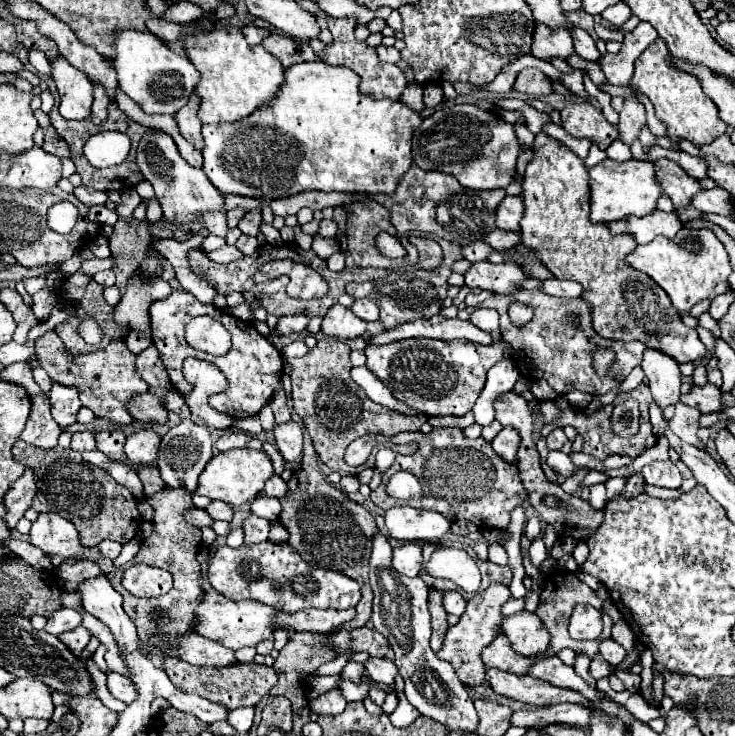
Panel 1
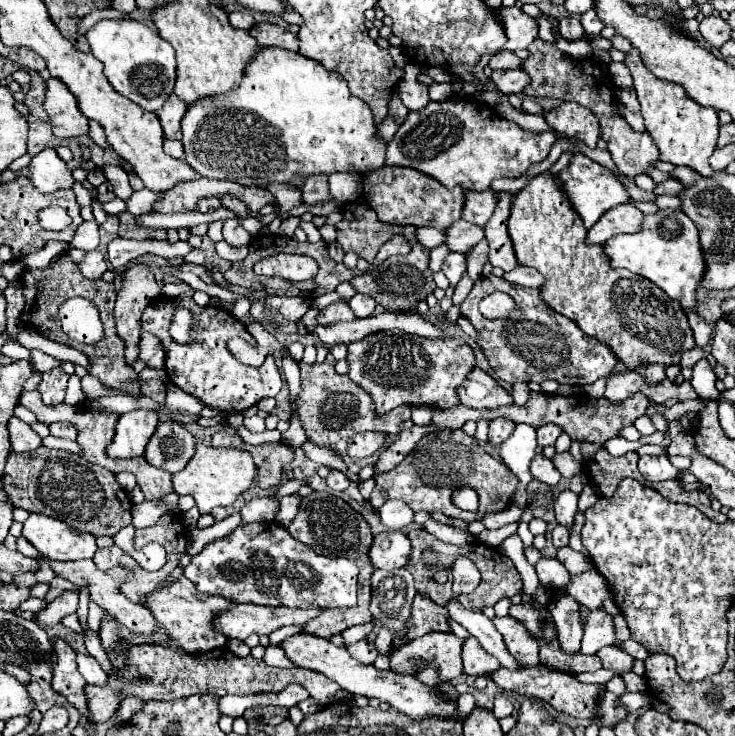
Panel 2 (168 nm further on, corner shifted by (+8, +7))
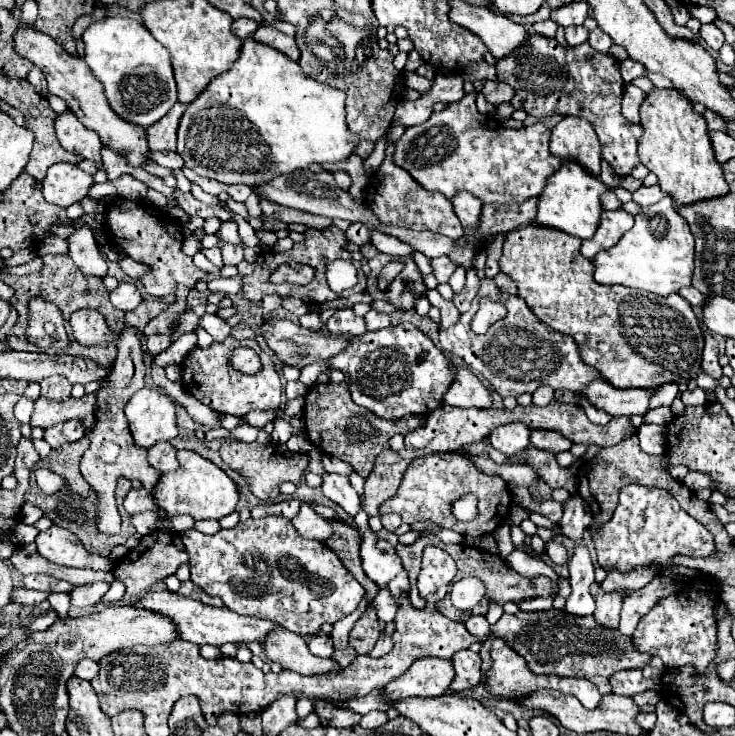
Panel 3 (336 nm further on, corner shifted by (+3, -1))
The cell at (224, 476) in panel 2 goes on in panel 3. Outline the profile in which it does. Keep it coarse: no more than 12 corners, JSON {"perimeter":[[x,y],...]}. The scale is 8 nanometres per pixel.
{"perimeter":[[178,450],[152,490],[166,516],[220,520],[240,496],[216,464]]}

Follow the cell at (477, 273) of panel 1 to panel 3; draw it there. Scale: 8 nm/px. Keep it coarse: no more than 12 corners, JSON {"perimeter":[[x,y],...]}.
{"perimeter":[[446,256],[432,258],[430,266],[438,282],[448,282],[456,266]]}

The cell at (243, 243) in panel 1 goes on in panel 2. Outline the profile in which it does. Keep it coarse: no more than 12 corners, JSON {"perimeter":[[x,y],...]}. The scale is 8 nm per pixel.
{"perimeter":[[217,242],[217,254],[229,262],[247,256],[247,246]]}

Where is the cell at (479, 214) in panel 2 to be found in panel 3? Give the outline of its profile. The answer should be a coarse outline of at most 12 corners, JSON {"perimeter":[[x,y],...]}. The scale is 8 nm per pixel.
{"perimeter":[[468,192],[450,202],[464,228],[478,224],[482,202]]}

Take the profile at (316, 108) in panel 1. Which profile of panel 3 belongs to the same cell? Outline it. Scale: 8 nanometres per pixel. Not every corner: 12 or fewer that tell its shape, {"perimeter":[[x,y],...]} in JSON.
{"perimeter":[[244,40],[186,106],[200,176],[264,184],[358,144],[346,94]]}

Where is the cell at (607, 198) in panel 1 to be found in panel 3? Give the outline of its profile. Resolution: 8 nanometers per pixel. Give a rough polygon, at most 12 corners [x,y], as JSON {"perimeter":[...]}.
{"perimeter":[[564,162],[538,196],[534,226],[592,238],[608,188]]}

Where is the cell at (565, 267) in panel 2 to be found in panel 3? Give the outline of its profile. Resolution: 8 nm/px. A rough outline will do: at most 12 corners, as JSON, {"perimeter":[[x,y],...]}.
{"perimeter":[[506,234],[500,272],[616,388],[688,384],[680,294],[592,280],[580,238]]}

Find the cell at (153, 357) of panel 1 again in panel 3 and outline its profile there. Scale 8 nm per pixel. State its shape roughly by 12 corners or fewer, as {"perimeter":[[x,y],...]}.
{"perimeter":[[166,334],[148,336],[146,342],[148,354],[164,352],[172,338]]}

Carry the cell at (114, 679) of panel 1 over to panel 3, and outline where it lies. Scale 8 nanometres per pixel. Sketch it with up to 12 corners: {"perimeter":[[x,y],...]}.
{"perimeter":[[84,658],[76,664],[74,676],[92,680],[98,662]]}

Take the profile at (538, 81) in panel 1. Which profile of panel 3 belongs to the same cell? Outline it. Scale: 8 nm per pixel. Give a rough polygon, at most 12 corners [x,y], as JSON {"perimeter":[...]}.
{"perimeter":[[484,80],[484,98],[500,106],[514,90],[498,80]]}

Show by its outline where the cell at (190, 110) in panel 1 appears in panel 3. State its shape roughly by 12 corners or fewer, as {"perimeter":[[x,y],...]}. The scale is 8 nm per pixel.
{"perimeter":[[186,106],[148,128],[150,150],[176,150],[176,128]]}

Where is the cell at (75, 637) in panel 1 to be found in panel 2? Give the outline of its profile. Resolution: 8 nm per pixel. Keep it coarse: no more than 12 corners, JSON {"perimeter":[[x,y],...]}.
{"perimeter":[[53,636],[57,664],[51,688],[63,694],[83,716],[83,676],[75,650]]}

